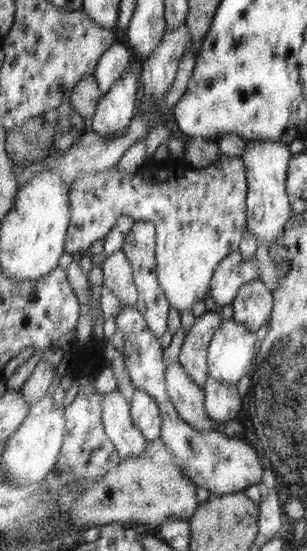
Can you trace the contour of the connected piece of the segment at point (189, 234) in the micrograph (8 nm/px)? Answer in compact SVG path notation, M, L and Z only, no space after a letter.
M222 155L213 165L200 167L199 169L185 163L183 175L169 175L169 161L163 161L163 163L151 163L151 165L147 165L147 169L151 171L151 177L145 177L145 167L143 167L143 171L141 172L135 171L134 173L126 173L126 171L118 169L117 163L105 171L90 171L89 173L84 173L77 178L76 183L74 183L73 188L71 188L73 221L71 222L71 225L69 225L69 237L67 242L68 250L66 253L74 257L79 257L82 254L88 253L91 245L93 245L95 241L104 240L104 238L113 231L116 227L116 223L120 222L123 215L133 217L139 226L143 224L151 224L155 231L157 231L157 279L159 280L159 285L163 290L164 295L166 295L167 299L170 301L172 309L178 309L180 313L187 311L187 309L193 309L193 305L195 305L197 301L201 301L201 299L204 300L209 296L213 275L216 274L217 268L220 267L220 264L224 262L229 255L240 250L241 242L243 242L244 236L248 231L249 182L246 165L244 164L243 158L239 155L235 157L232 155Z

